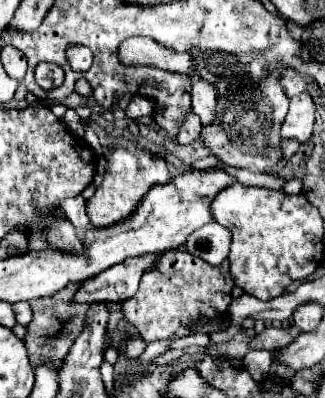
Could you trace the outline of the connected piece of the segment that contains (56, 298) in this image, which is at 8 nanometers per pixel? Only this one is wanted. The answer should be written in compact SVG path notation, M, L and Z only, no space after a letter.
M75 282L65 286L63 290L43 296L39 300L31 300L31 310L33 310L33 320L27 324L27 336L25 336L25 348L31 358L31 366L37 368L45 360L51 360L51 364L61 364L65 356L69 354L75 338L81 334L85 328L85 314L91 304L75 304L75 294L83 282Z

